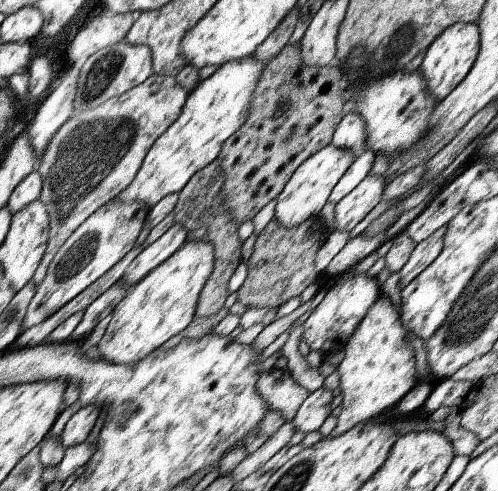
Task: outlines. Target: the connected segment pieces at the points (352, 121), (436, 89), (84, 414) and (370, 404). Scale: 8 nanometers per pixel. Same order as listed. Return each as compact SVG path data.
M346 111L336 126L332 144L338 148L347 148L358 157L366 151L366 133L363 118L356 112Z
M457 22L450 25L430 44L418 70L423 74L427 89L433 97L442 100L458 86L470 72L477 59L480 46L480 31L477 23Z
M96 405L81 407L68 420L63 429L63 433L60 436L62 446L68 448L69 446L83 443L90 436L90 432L92 432L99 414L100 410Z
M382 293L377 301L368 309L367 315L360 321L356 330L351 334L345 346L345 357L337 366L340 374L340 388L342 388L342 412L337 417L337 424L328 437L334 438L348 432L357 424L375 420L384 410L396 406L418 383L416 378L416 358L414 348L410 343L407 330L401 323L400 315L396 311L390 297Z

